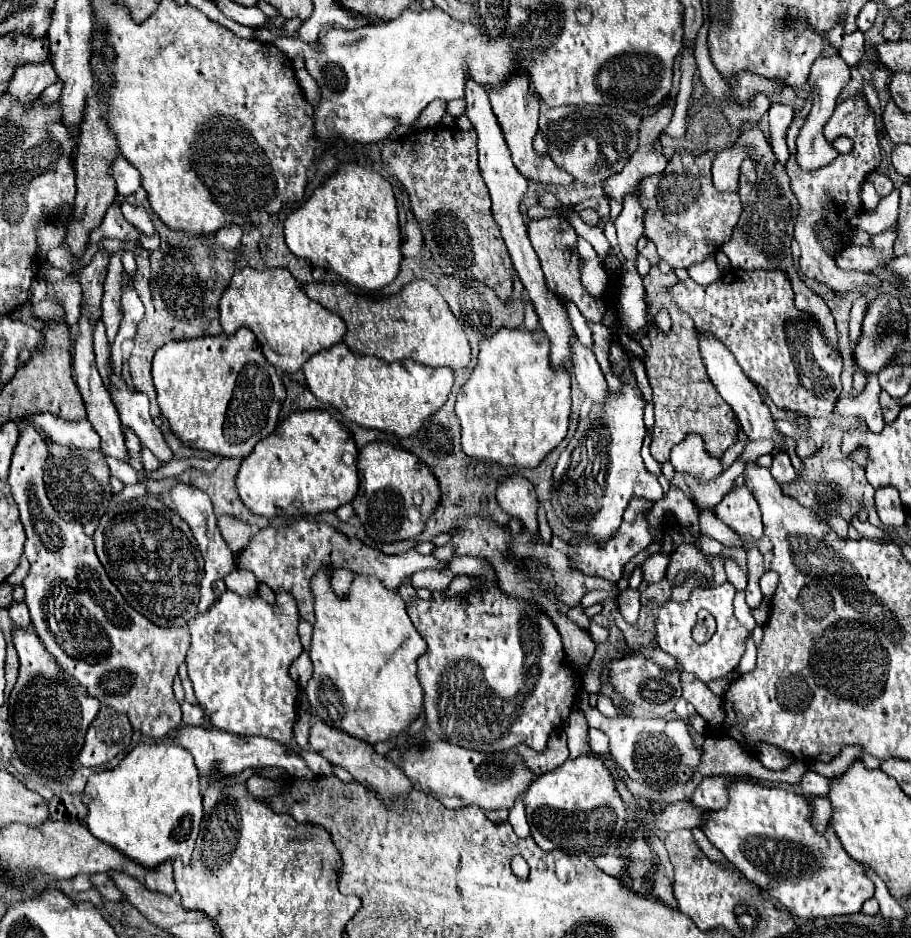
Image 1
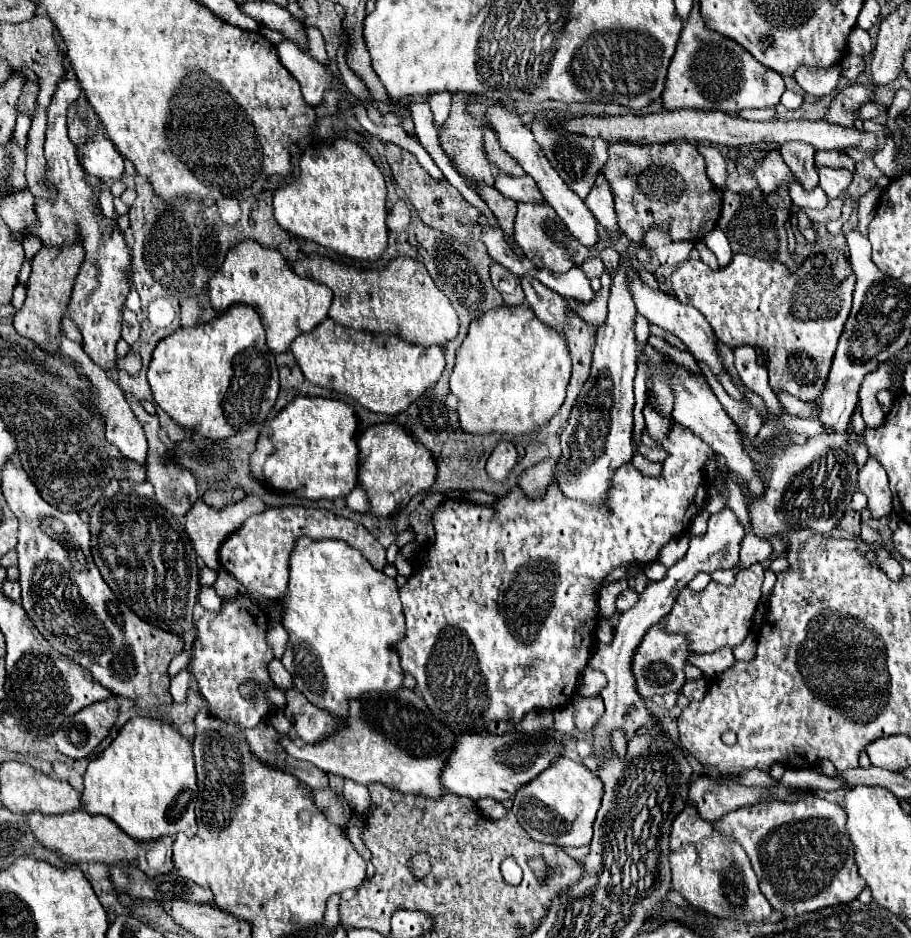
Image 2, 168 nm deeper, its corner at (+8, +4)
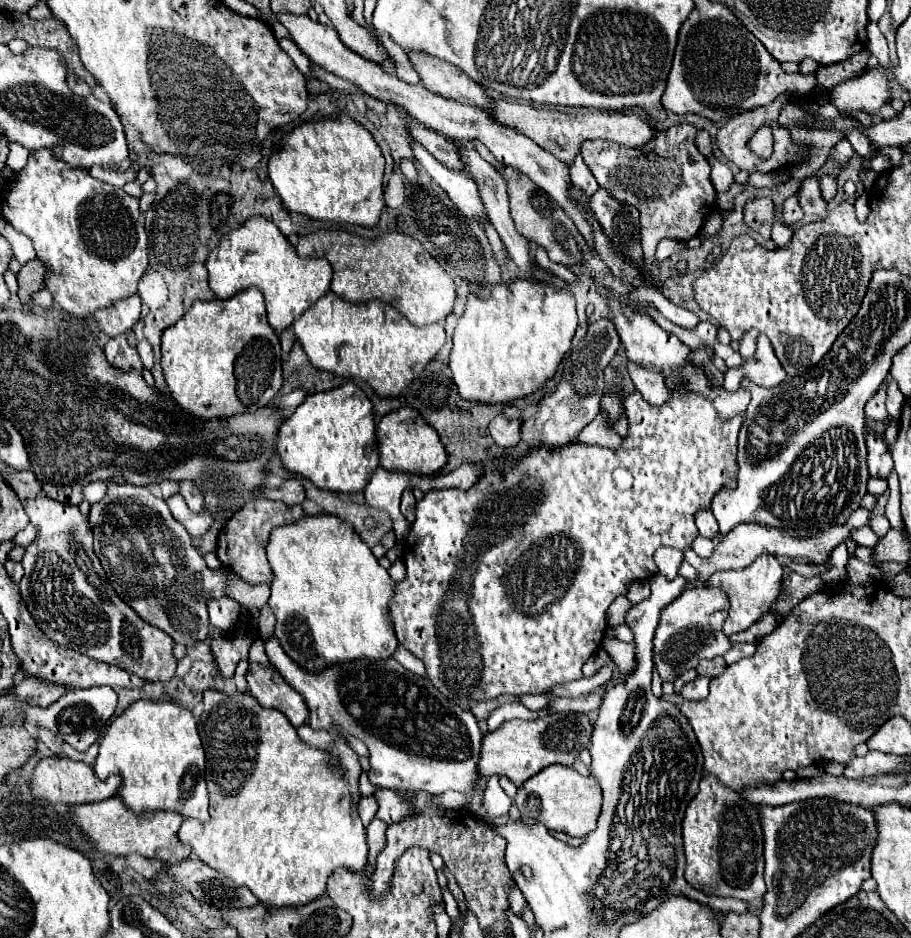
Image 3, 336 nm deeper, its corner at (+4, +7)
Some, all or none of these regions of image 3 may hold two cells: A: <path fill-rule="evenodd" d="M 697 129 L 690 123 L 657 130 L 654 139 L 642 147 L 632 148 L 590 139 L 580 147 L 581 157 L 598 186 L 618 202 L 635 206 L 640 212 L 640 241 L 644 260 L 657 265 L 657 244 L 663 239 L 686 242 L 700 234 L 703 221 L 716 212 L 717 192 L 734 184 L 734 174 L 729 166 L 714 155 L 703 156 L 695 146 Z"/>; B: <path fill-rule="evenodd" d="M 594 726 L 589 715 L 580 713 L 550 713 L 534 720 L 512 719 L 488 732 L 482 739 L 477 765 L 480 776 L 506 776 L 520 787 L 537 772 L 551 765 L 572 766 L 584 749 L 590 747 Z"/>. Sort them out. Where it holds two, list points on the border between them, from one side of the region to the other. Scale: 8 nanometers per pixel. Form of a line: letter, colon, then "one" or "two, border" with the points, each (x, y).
A: two, border (708, 157), (707, 160), (710, 165), (709, 176), (712, 186), (717, 191)
B: one

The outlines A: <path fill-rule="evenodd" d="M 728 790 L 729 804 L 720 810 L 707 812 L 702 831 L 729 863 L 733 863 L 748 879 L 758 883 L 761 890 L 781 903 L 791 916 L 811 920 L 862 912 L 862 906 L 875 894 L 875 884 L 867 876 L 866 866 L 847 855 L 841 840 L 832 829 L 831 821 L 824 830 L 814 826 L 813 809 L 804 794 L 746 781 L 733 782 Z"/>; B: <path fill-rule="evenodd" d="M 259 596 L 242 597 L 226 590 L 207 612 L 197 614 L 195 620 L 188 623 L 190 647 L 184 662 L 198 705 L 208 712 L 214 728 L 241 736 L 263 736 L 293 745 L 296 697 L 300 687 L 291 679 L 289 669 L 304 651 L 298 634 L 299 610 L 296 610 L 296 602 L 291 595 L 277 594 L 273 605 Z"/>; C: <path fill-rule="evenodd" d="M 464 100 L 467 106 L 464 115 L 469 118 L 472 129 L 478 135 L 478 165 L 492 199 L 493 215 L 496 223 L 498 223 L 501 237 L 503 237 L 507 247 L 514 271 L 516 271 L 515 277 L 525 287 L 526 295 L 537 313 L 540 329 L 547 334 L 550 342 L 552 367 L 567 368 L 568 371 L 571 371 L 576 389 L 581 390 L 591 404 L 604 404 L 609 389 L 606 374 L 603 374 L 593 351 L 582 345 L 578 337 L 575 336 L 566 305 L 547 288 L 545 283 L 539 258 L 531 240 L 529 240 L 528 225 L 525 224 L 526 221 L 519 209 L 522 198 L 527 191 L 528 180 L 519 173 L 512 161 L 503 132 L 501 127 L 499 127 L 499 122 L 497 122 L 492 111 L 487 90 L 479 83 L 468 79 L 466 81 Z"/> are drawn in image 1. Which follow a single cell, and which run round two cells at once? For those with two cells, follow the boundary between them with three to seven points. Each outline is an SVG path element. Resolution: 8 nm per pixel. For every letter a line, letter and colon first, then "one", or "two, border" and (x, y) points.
A: one
B: one
C: two, border (574, 335), (569, 344), (571, 370)

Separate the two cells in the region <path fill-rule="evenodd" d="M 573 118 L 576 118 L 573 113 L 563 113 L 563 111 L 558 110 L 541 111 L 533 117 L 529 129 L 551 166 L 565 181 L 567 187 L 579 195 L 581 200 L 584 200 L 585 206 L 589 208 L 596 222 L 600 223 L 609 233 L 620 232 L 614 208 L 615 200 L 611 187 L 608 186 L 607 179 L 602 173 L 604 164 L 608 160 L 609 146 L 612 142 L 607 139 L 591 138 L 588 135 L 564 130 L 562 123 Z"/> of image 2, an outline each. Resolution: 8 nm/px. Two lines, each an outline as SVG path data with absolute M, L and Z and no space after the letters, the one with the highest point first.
M558 110L541 111L533 117L529 129L541 151L561 179L565 181L567 187L579 195L581 200L584 200L593 188L597 175L602 172L604 164L607 163L609 146L612 142L564 130L562 123L573 118L576 118L573 113L563 113Z
M599 172L593 188L591 188L584 202L595 217L596 222L600 223L606 231L609 233L620 232L614 208L615 200L611 187L608 186L607 179L604 178L604 173Z

